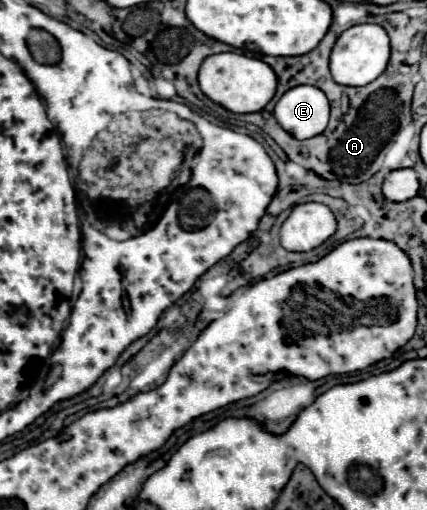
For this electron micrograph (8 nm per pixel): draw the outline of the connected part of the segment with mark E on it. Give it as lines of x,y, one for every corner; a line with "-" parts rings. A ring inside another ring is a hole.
294,86
276,104
278,124
298,140
324,132
330,116
326,94
316,86

